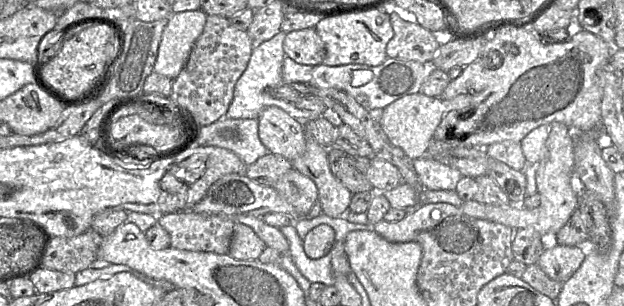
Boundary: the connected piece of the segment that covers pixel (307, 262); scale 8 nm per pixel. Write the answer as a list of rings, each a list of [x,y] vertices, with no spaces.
[[[294,225],[283,226],[280,231],[287,238],[289,253],[302,275],[311,283],[334,285],[330,252],[324,257],[312,259],[306,255],[303,240],[299,237]]]

